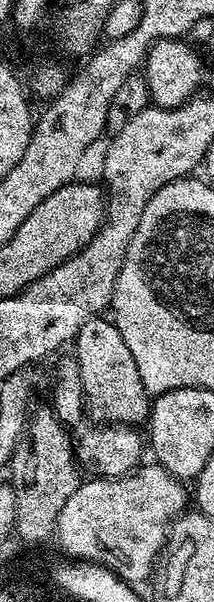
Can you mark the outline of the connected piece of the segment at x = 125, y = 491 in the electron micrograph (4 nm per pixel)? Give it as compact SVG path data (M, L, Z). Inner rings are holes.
M141 466L120 478L92 477L81 482L74 497L62 505L54 532L55 542L60 542L61 549L73 555L73 560L99 560L100 547L105 547L128 562L130 574L150 574L152 562L156 558L157 562L165 550L172 524L185 514L190 503L189 488L187 491L181 480L175 479L165 467L151 466Z

